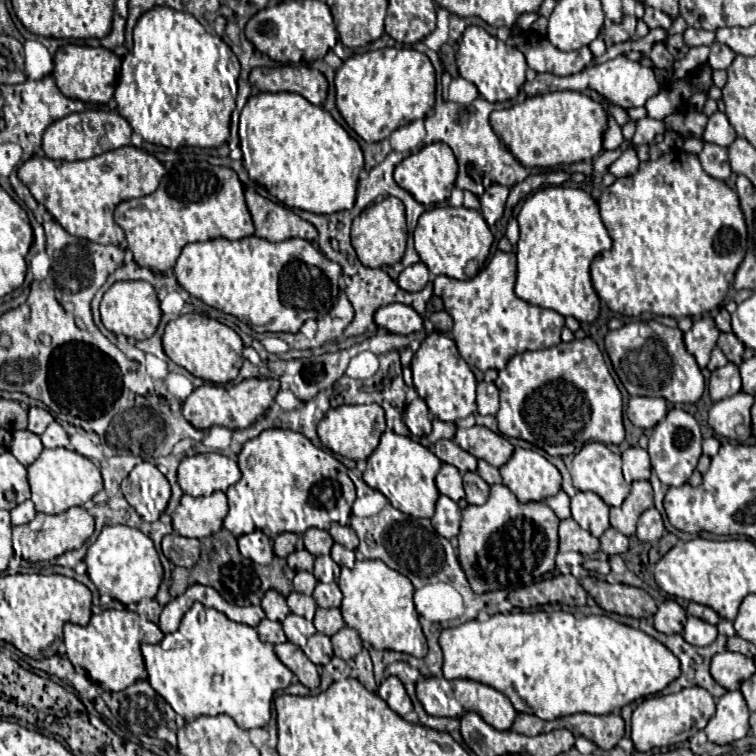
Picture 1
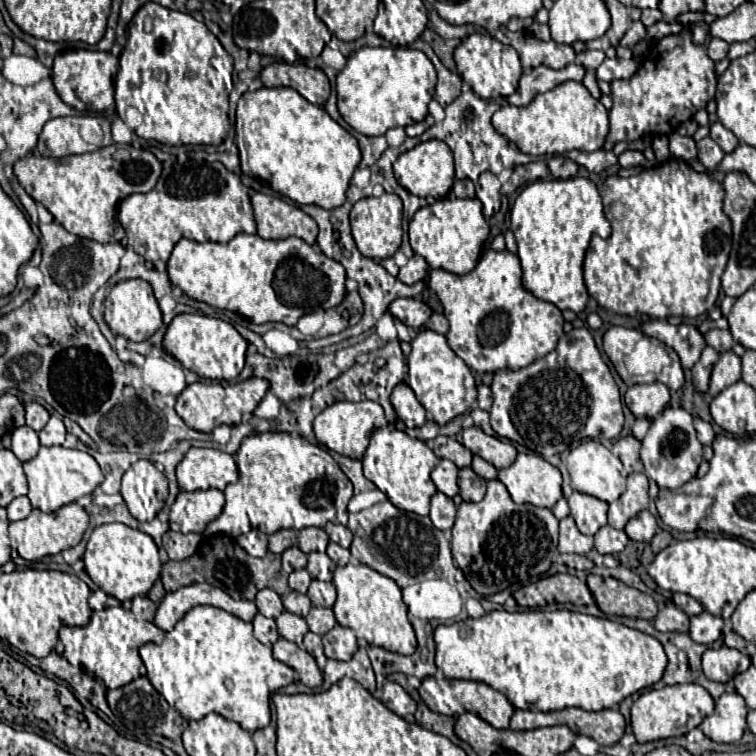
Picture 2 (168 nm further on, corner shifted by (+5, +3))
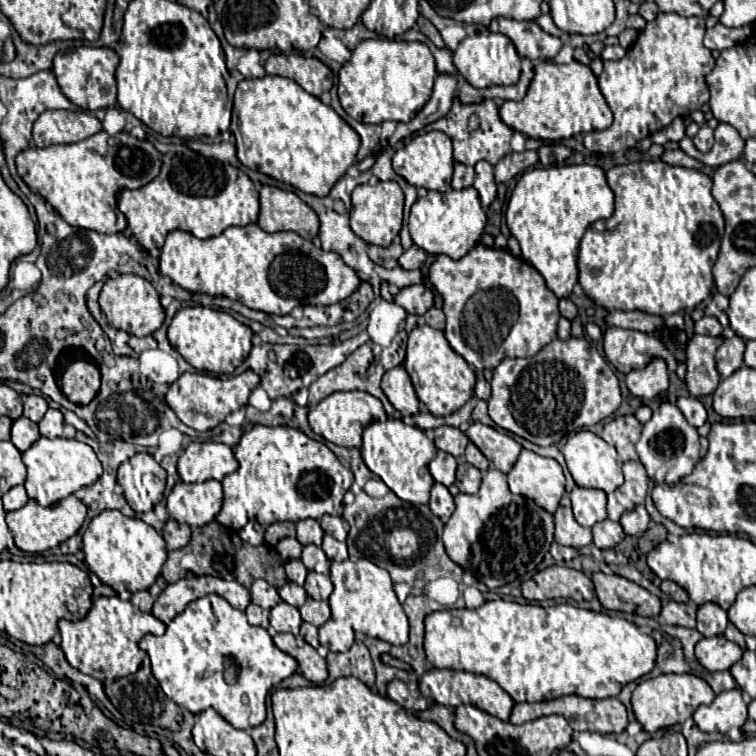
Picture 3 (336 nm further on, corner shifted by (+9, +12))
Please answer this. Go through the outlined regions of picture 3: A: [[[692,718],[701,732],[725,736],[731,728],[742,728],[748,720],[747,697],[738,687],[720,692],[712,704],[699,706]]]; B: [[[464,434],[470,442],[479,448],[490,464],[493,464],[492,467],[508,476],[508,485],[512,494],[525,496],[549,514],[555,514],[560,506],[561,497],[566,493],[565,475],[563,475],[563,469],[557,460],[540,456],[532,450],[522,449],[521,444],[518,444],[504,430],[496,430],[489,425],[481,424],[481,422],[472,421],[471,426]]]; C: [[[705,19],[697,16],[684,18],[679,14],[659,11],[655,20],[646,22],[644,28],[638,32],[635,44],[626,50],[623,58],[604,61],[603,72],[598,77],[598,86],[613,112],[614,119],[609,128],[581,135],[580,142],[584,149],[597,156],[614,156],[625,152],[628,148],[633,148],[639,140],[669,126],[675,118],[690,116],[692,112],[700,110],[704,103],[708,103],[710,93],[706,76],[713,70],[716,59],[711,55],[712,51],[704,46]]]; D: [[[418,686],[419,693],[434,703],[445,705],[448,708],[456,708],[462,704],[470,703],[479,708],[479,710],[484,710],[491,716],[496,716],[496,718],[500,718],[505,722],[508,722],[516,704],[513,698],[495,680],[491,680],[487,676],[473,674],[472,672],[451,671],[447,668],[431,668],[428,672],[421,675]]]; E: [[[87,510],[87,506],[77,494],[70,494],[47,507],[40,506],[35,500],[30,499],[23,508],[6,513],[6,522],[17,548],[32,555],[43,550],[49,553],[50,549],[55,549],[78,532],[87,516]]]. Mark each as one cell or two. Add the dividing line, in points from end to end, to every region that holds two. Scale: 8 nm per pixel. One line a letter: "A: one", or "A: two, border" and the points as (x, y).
A: one
B: two, border (522, 449), (509, 471), (505, 474)
C: one
D: one
E: one

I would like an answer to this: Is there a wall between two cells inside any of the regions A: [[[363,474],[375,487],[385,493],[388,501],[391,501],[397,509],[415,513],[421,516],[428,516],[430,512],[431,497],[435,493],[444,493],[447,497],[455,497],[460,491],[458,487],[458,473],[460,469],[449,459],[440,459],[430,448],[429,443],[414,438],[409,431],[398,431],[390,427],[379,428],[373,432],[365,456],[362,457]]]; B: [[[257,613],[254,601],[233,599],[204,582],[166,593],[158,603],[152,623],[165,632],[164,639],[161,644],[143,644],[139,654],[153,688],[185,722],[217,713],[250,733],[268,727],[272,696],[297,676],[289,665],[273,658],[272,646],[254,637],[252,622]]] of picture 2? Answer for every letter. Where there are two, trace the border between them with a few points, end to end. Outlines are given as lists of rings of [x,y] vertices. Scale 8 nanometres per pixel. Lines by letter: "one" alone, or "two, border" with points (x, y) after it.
A: two, border (440, 459), (429, 474), (434, 487), (438, 491)
B: two, border (251, 622), (218, 606), (196, 604), (170, 630), (165, 632)

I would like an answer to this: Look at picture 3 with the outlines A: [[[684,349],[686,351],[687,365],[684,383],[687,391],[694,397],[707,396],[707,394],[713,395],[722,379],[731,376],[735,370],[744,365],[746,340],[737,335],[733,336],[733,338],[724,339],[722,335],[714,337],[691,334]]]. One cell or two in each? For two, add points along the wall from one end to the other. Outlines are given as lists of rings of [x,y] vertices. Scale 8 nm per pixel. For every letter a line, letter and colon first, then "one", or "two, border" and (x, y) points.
A: two, border (724, 339), (714, 355), (716, 369), (722, 378)

